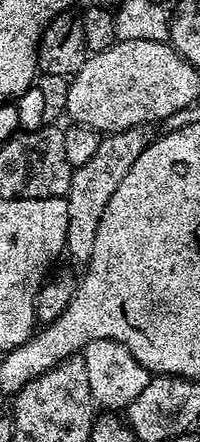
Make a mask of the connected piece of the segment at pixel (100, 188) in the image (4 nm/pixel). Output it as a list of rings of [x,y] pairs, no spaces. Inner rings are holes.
[[[136,126],[123,132],[106,134],[102,137],[99,148],[95,148],[95,156],[91,156],[87,164],[74,169],[65,198],[69,213],[65,250],[80,264],[88,263],[95,248],[95,232],[99,232],[99,220],[103,220],[103,208],[107,208],[107,200],[115,196],[115,188],[119,188],[119,184],[123,184],[123,176],[131,172],[131,164],[135,164],[135,160],[139,160],[139,156],[149,147],[149,132],[144,126]]]

